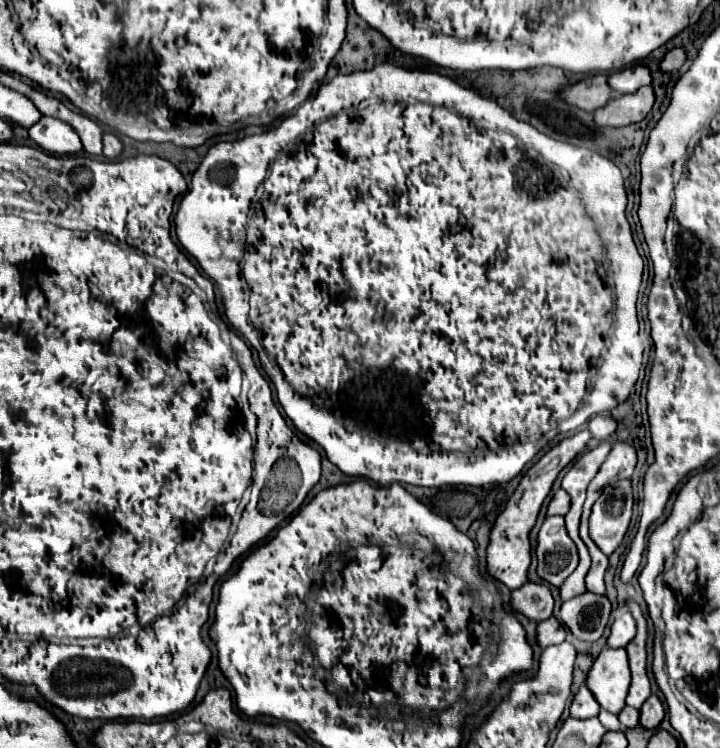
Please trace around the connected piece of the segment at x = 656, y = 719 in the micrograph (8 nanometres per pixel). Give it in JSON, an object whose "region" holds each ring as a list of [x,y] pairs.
{"region":[[[651,695],[641,707],[641,725],[645,729],[655,729],[665,717],[665,705],[657,695]]]}

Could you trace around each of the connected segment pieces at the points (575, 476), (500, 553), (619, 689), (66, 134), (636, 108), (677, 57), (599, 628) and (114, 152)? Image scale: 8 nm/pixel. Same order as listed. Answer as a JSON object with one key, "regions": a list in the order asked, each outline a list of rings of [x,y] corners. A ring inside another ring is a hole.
{"regions":[[[[601,441],[595,449],[589,449],[589,451],[581,453],[575,459],[575,463],[571,465],[569,473],[563,477],[561,485],[571,495],[571,509],[565,515],[567,533],[577,543],[583,541],[579,537],[579,519],[581,519],[581,513],[583,513],[583,503],[585,503],[589,481],[597,475],[597,469],[603,465],[605,457],[609,455],[609,449],[611,449],[611,443],[609,441]]],[[[579,429],[575,435],[563,439],[559,445],[549,449],[527,471],[527,477],[521,479],[517,491],[507,501],[505,511],[497,517],[495,527],[491,529],[491,541],[489,541],[489,547],[487,547],[487,569],[489,569],[489,573],[495,579],[505,583],[509,589],[519,589],[521,585],[525,585],[529,581],[529,577],[527,577],[527,571],[531,567],[531,541],[529,541],[529,533],[531,533],[533,525],[537,523],[539,511],[543,507],[543,501],[551,493],[551,487],[553,487],[557,475],[561,473],[561,469],[565,465],[569,465],[587,447],[589,441],[591,441],[589,431],[587,429]]],[[[607,647],[599,653],[597,661],[593,663],[585,685],[597,697],[601,709],[617,715],[625,707],[629,681],[631,681],[631,673],[629,673],[629,659],[625,649]]],[[[41,117],[31,129],[29,137],[45,151],[55,155],[69,155],[81,151],[81,139],[73,133],[71,125],[57,121],[55,117]]],[[[645,85],[635,93],[623,93],[613,97],[605,107],[595,111],[595,123],[609,127],[625,127],[639,123],[647,117],[655,103],[653,85]]],[[[675,47],[675,49],[671,49],[667,55],[665,55],[665,59],[661,61],[661,69],[663,71],[667,71],[667,73],[673,73],[673,71],[677,71],[683,63],[687,61],[687,51],[685,51],[685,47]]],[[[583,593],[561,605],[559,617],[571,633],[581,641],[597,641],[611,615],[611,601],[605,595]]],[[[105,133],[103,135],[103,155],[107,159],[117,159],[121,155],[121,151],[123,151],[121,139],[117,135],[113,135],[113,133]]]]}

